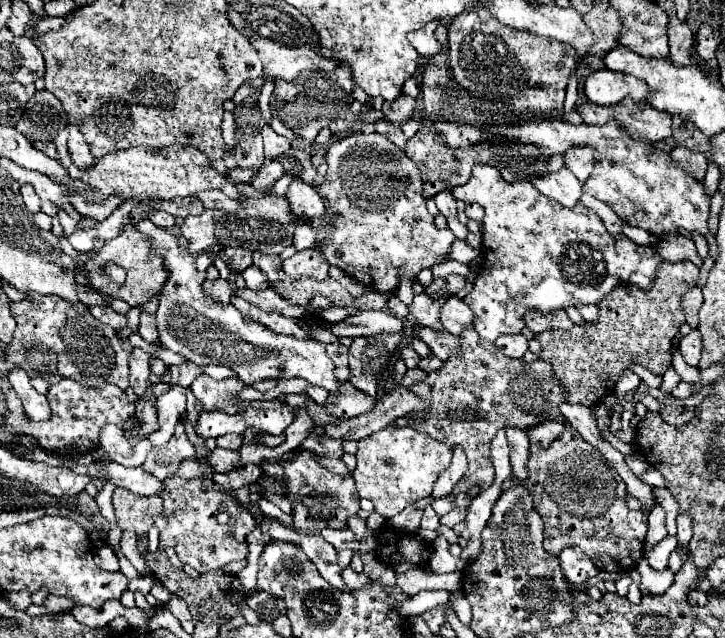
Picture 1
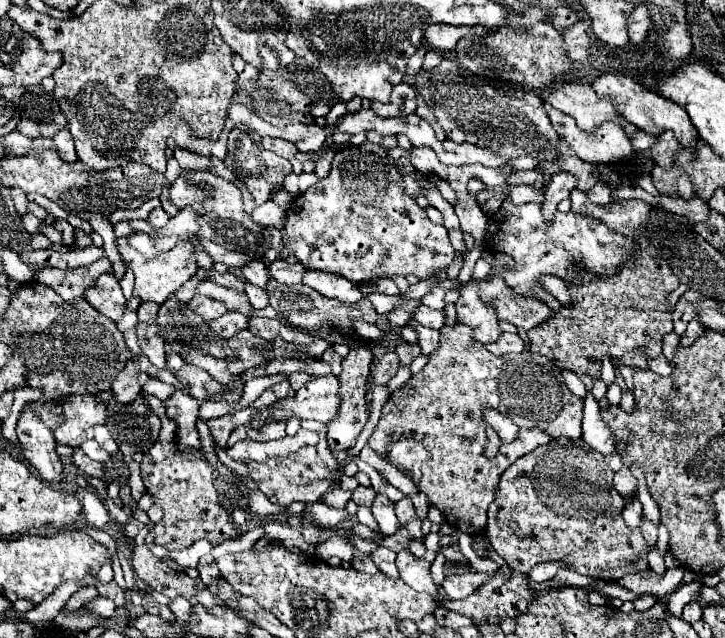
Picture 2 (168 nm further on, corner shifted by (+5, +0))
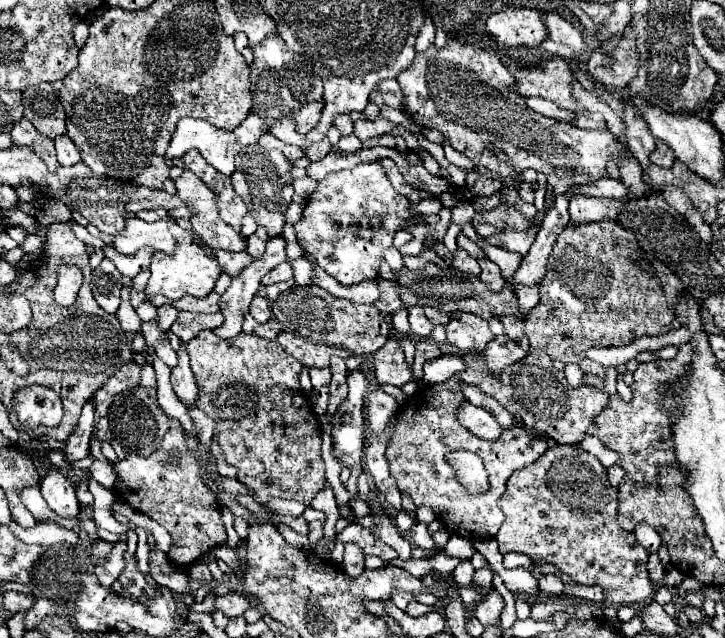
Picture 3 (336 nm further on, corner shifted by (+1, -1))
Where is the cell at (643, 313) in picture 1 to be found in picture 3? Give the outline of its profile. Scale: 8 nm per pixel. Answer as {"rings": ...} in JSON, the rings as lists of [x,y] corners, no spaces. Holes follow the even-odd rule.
{"rings":[[[615,220],[567,226],[549,256],[549,268],[539,286],[539,304],[525,318],[525,336],[529,338],[531,350],[541,350],[549,354],[551,360],[563,364],[579,364],[585,358],[585,350],[593,346],[623,346],[641,336],[667,332],[667,326],[671,324],[671,308],[657,278],[651,274],[651,268],[643,272],[635,264],[639,254],[641,248],[637,238]]]}

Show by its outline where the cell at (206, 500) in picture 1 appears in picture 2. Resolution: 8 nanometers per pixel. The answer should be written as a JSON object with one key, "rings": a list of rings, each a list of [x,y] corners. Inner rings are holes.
{"rings":[[[143,391],[143,397],[149,405],[149,409],[161,419],[161,433],[153,447],[145,453],[143,463],[141,463],[141,475],[145,481],[145,487],[155,495],[155,503],[163,509],[163,521],[155,525],[155,543],[169,549],[185,549],[193,545],[197,539],[209,539],[213,545],[225,541],[225,539],[235,539],[241,537],[243,533],[235,527],[233,521],[229,521],[229,511],[221,503],[223,499],[213,487],[213,467],[205,459],[205,455],[195,449],[182,453],[173,447],[173,421],[167,419],[163,403]]]}

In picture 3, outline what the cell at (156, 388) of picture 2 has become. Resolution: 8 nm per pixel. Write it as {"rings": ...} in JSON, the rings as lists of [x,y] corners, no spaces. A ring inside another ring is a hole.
{"rings":[[[147,362],[141,366],[139,384],[141,384],[141,386],[147,386],[147,388],[155,388],[155,384],[157,384],[157,380],[155,380],[155,370],[153,370],[153,366],[147,364]]]}

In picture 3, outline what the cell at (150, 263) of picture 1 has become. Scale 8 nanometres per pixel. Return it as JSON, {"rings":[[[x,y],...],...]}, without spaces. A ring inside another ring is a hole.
{"rings":[[[177,223],[171,224],[169,231],[176,239],[176,249],[173,250],[173,254],[157,252],[157,254],[153,256],[153,262],[151,262],[151,266],[149,266],[149,268],[151,268],[151,278],[149,278],[149,284],[147,284],[145,294],[147,294],[147,296],[151,296],[151,294],[163,294],[163,296],[167,296],[169,300],[179,300],[179,298],[183,298],[185,294],[195,296],[195,298],[207,296],[209,292],[213,292],[215,282],[217,282],[219,276],[223,274],[223,268],[219,266],[219,262],[217,262],[215,258],[207,256],[207,254],[203,252],[203,248],[193,242],[193,236],[182,229]]]}

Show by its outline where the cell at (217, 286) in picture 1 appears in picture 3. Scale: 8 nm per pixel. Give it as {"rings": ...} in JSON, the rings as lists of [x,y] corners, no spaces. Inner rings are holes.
{"rings":[[[179,312],[177,320],[171,326],[171,332],[179,336],[179,340],[189,342],[201,330],[213,330],[221,324],[221,312],[215,314],[193,314],[193,312]]]}

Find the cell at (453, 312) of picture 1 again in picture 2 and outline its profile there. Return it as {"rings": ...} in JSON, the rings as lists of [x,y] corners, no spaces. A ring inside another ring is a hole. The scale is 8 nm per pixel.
{"rings":[[[419,305],[417,311],[413,313],[413,319],[417,319],[423,327],[441,329],[445,325],[445,311],[435,311],[427,305]]]}

